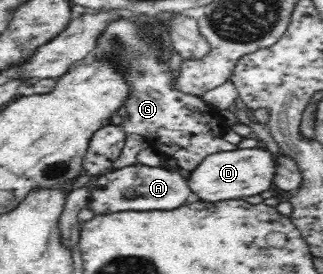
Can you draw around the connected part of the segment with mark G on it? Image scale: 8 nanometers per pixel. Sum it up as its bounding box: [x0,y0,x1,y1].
[82,16,238,176]

